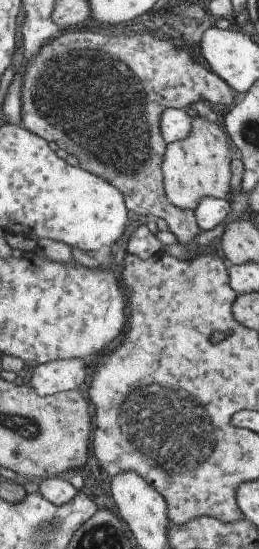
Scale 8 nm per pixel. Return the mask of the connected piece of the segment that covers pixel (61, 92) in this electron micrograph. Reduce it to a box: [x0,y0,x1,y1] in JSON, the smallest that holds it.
[20,29,238,246]

